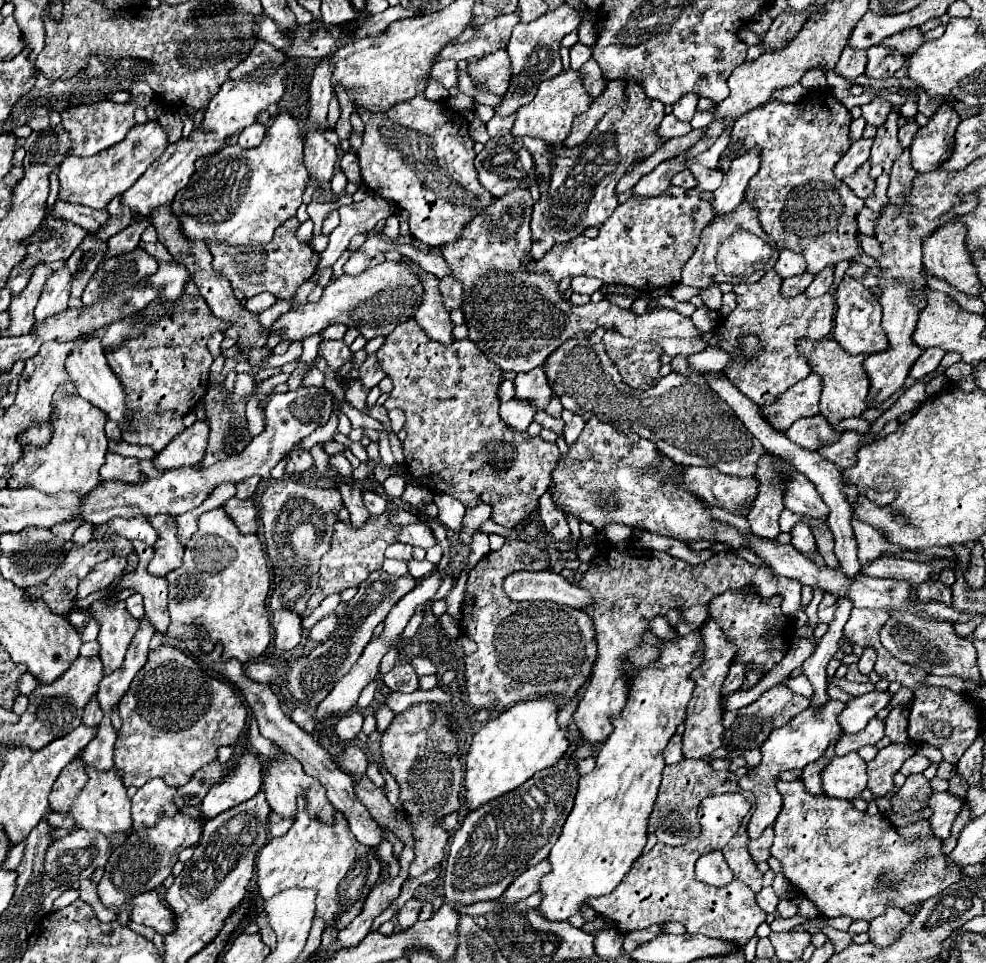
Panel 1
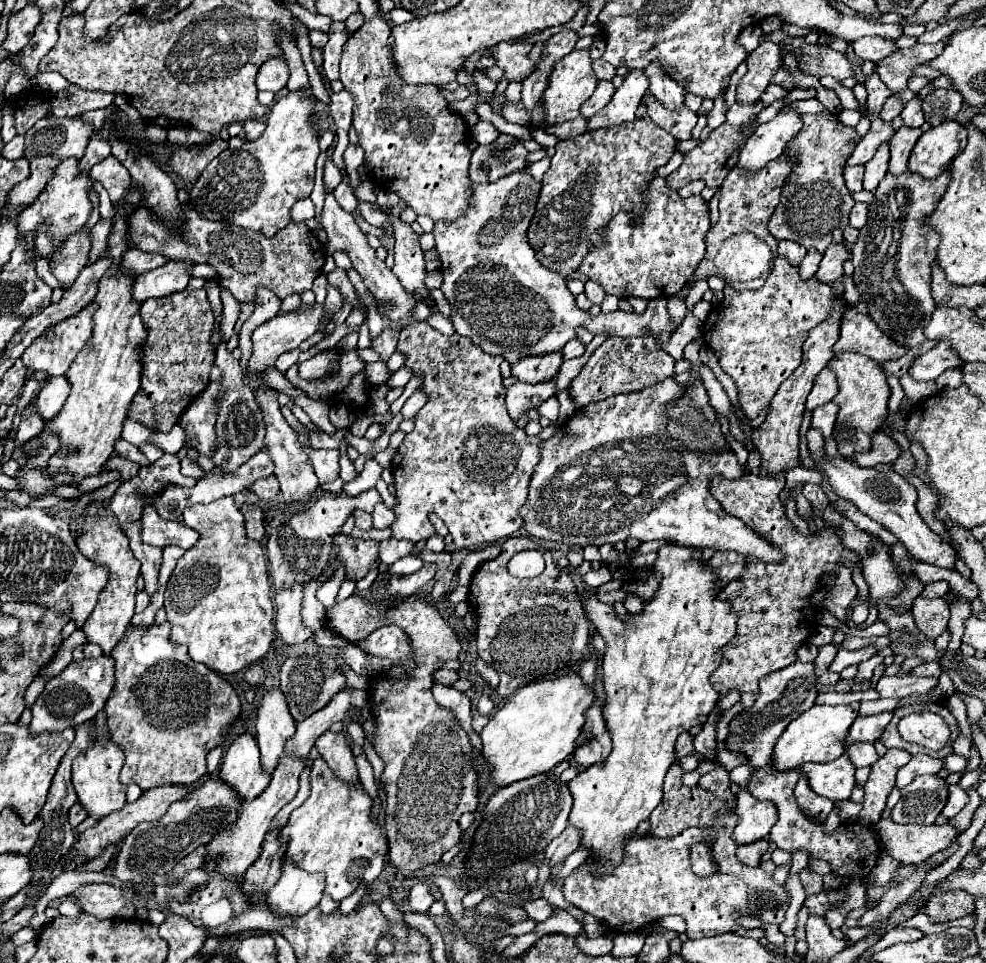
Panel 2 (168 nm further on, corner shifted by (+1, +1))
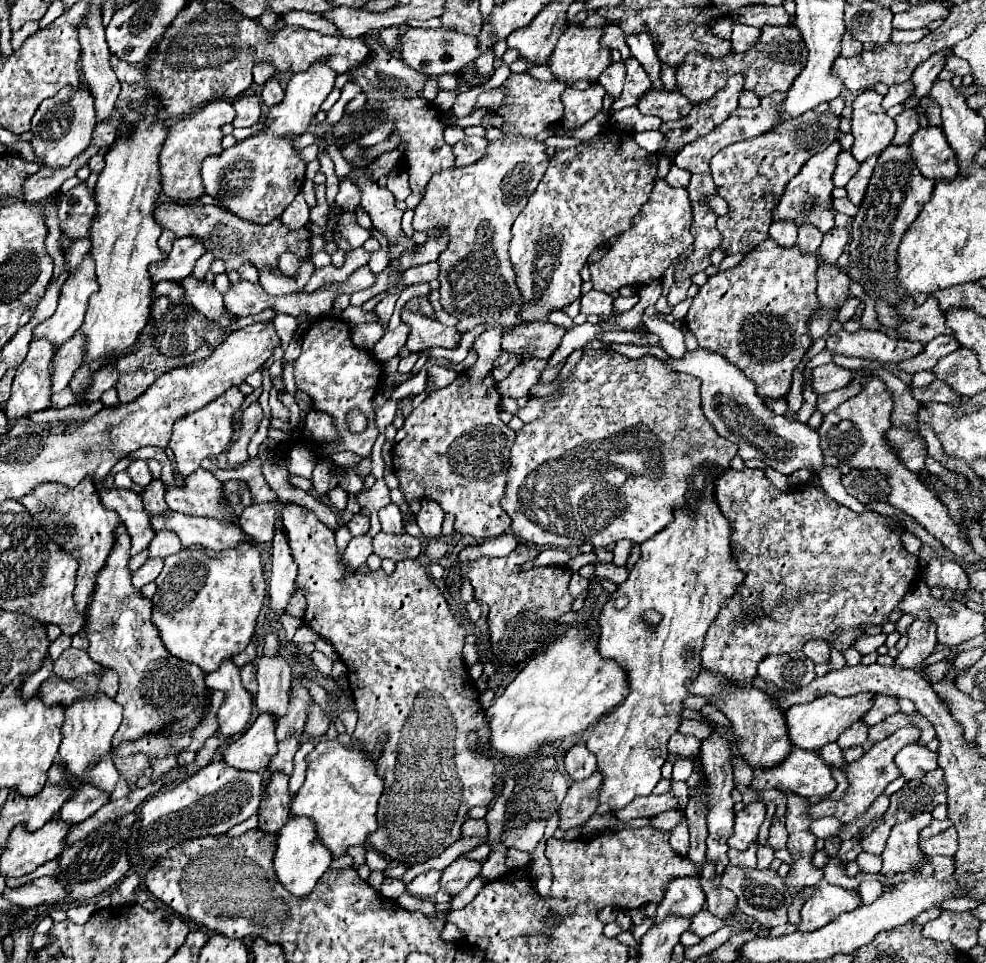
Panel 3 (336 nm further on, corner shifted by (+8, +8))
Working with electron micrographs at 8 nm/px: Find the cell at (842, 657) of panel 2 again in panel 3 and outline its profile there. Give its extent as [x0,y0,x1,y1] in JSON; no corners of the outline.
[855,632,887,654]

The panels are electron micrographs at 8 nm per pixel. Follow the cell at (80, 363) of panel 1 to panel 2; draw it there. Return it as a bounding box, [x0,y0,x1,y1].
[22,303,96,375]

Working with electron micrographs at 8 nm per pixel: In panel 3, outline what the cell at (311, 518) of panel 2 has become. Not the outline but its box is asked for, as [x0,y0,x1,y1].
[357,480,391,514]

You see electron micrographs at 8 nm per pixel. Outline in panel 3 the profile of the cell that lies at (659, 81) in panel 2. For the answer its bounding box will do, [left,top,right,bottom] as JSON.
[627,30,661,80]

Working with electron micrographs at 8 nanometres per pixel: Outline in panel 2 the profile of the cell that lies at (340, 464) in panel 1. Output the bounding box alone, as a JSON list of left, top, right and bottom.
[310,449,340,483]

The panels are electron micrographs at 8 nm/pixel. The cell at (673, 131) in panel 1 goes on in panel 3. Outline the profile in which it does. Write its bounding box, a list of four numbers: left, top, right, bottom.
[637,92,693,122]

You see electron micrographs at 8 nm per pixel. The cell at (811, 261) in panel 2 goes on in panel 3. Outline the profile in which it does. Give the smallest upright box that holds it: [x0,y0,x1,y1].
[797,224,823,252]

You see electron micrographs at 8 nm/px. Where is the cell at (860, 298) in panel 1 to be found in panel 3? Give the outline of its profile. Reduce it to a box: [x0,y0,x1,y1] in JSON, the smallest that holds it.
[827,330,923,364]

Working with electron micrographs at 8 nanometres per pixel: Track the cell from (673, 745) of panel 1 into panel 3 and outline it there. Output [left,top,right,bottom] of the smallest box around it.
[669,734,701,758]

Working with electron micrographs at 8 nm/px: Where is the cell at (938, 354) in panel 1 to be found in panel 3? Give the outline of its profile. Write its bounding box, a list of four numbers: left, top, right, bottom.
[899,336,959,374]

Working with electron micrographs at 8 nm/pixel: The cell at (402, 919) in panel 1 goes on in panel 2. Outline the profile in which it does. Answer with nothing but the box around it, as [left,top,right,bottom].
[408,883,434,913]

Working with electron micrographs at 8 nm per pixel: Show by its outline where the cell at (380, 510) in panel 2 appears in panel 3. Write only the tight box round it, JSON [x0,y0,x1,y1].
[379,504,405,534]

